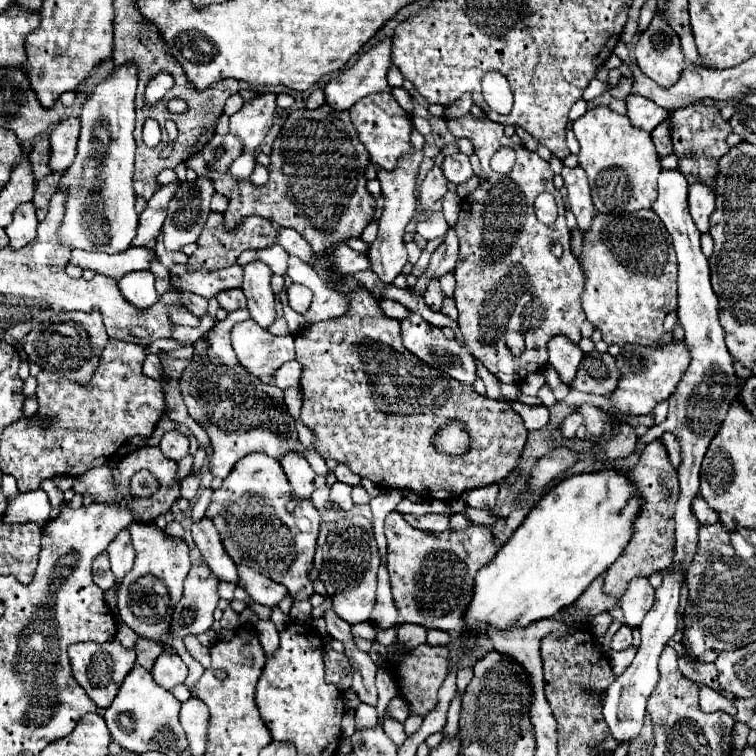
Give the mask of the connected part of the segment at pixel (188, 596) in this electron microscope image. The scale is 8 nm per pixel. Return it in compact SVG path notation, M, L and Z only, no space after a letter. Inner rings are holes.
M206 564L192 566L184 580L184 596L172 614L172 636L184 638L188 634L202 634L212 626L212 612L220 600L216 586L218 578L206 568Z

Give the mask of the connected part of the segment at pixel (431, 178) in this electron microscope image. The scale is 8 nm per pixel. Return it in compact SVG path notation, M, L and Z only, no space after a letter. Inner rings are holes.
M434 166L420 184L420 202L424 208L430 208L436 200L440 200L448 192L448 178L444 176L440 166Z

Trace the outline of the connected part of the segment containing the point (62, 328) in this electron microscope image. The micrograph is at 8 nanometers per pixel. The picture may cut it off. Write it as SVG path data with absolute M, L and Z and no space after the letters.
M60 312L52 320L34 326L22 346L30 362L38 364L42 370L86 386L98 368L98 360L106 342L108 334L100 312Z

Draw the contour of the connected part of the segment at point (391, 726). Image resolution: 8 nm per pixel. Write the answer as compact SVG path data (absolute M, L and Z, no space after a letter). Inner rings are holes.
M384 718L384 720L382 720L382 726L384 726L384 732L388 734L388 738L390 738L396 746L400 746L400 744L406 740L406 734L404 734L404 728L402 728L400 722L390 720L390 718Z

